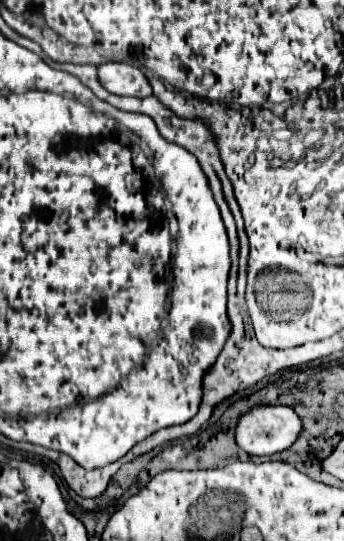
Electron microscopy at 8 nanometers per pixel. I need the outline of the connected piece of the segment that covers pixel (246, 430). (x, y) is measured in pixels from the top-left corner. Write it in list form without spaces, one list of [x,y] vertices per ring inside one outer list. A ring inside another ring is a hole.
[[[255,404],[249,412],[243,412],[235,426],[235,442],[251,456],[271,456],[287,450],[301,432],[301,420],[293,408],[283,404]]]

